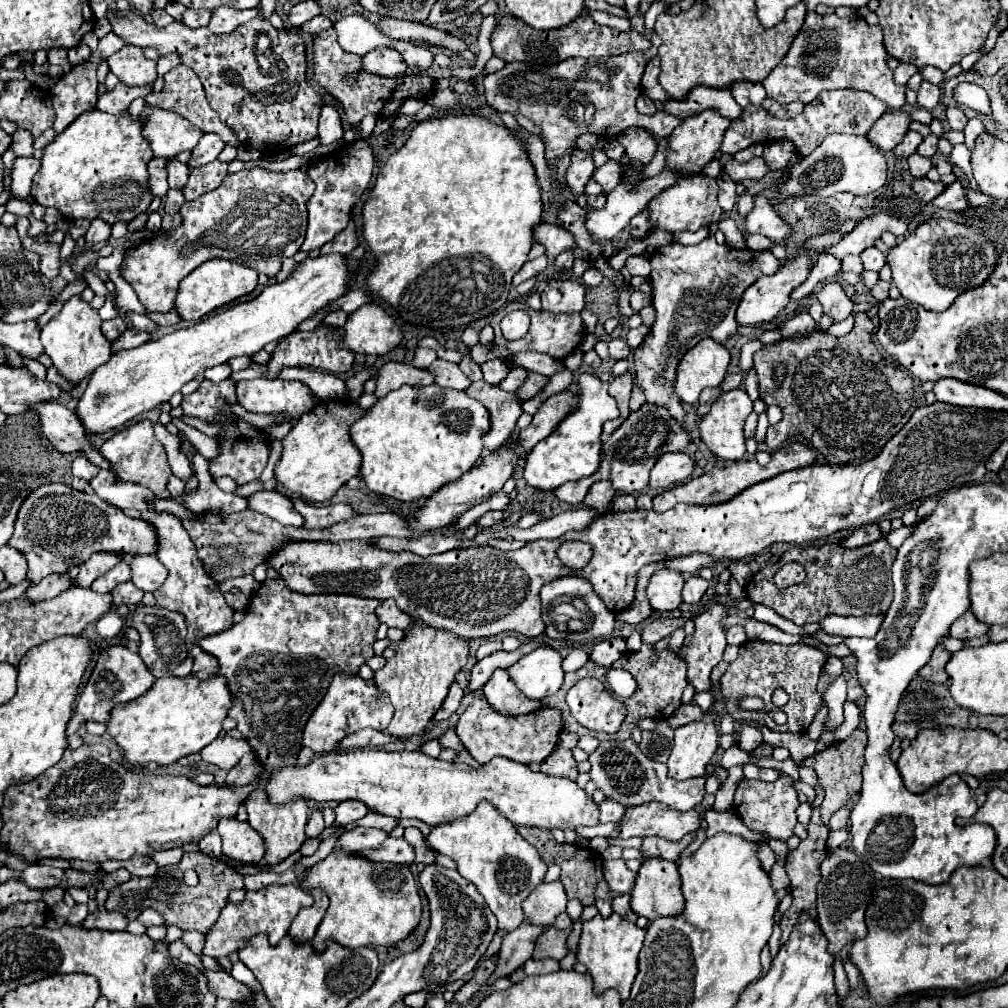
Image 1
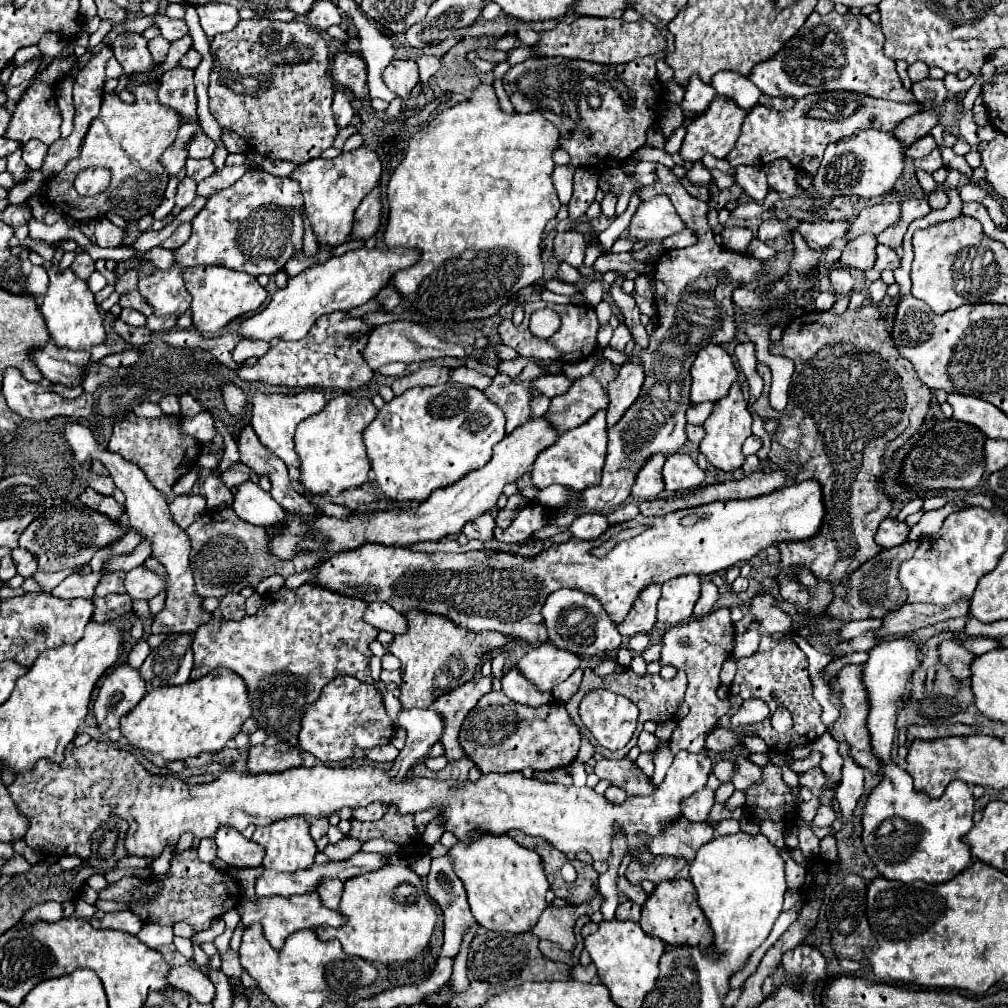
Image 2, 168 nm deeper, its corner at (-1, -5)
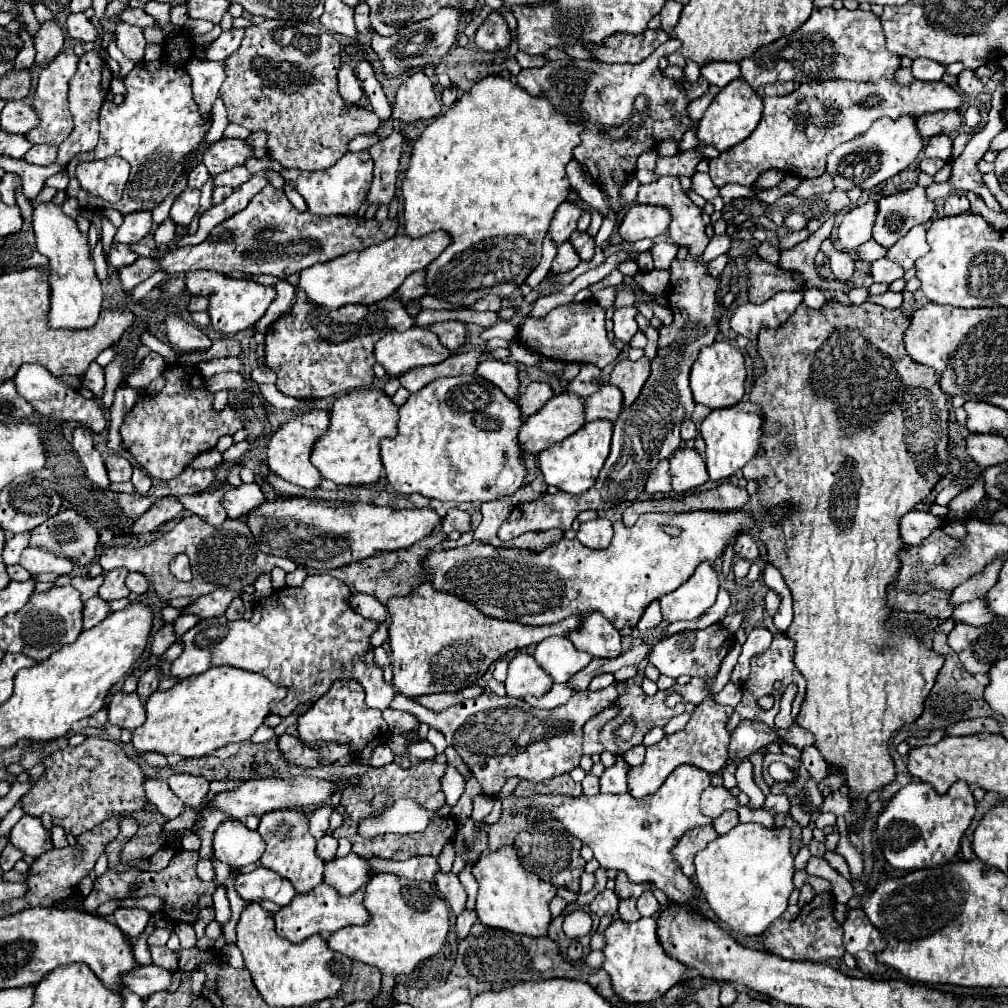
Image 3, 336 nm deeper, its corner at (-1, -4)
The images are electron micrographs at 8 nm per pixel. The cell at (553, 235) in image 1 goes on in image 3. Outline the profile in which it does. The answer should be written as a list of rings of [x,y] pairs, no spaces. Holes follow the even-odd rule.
[[[576,232],[576,234],[572,234],[570,244],[576,248],[576,252],[578,252],[578,256],[580,256],[582,260],[590,260],[590,258],[594,256],[596,244],[594,244],[594,238],[592,238],[590,234],[586,234],[586,232],[578,234],[578,232]]]

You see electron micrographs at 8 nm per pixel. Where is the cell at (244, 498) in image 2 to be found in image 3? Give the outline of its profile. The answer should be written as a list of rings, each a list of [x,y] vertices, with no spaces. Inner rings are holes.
[[[242,484],[238,488],[232,488],[224,494],[224,508],[230,518],[246,518],[252,510],[260,508],[266,502],[264,492],[258,484]]]

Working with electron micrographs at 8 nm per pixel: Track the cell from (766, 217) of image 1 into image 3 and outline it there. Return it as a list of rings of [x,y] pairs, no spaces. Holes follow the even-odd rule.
[[[866,202],[862,206],[852,208],[850,212],[844,216],[842,226],[838,226],[838,234],[836,234],[836,240],[842,244],[844,250],[854,250],[856,246],[872,238],[876,202]]]

